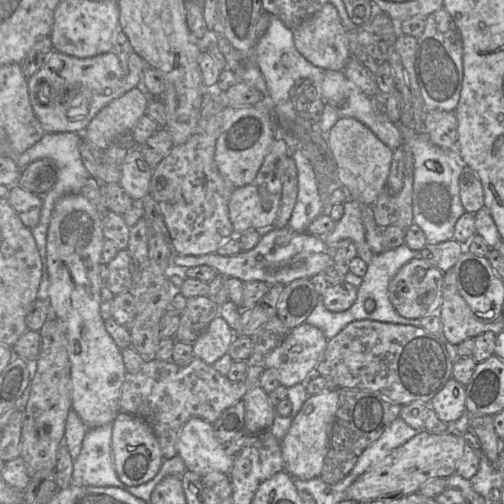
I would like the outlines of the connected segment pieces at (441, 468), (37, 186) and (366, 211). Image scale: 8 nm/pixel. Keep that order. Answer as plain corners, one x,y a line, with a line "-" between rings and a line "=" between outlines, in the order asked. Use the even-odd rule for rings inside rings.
422,430
408,442
393,450
381,462
360,475
346,489
345,500
366,502
417,492
430,479
447,478
455,474
463,452
464,440
462,434
455,431
434,434
=
36,160
21,170
15,185
37,195
45,194
56,181
56,165
53,160
=
348,198
343,206
344,214
334,229
320,237
332,251
340,241
351,240
356,246
357,256
369,264
374,254
385,251
382,228
374,219
371,205

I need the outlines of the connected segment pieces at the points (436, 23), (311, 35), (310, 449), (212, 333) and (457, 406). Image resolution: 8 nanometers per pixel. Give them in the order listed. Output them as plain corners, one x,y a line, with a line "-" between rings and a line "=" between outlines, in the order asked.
443,7
426,17
424,31
417,38
415,73
427,109
455,111
463,80
463,43
460,31
=
330,2
293,29
293,37
298,52
316,67
341,71
350,58
348,31
343,26
336,7
=
339,389
323,391
309,396
293,419
287,434
280,441
284,470
292,478
306,481
320,476
329,449
331,431
338,409
338,400
=
218,315
193,343
193,354
207,364
213,365
228,353
235,336
228,323
=
453,377
432,398
429,406
437,417
452,425
466,412
466,388

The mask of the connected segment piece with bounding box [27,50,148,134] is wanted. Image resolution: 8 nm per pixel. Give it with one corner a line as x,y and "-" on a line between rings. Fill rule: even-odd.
53,50
42,67
27,79
33,112
46,133
82,134
95,115
112,100
136,87
146,92
142,85
142,74
147,66
146,62
134,51
128,55
129,71
124,73
120,58
114,51
81,59
-
44,82
50,87
50,98
46,105
38,99
39,87
-
77,102
88,104
88,113
85,116
67,117
68,109

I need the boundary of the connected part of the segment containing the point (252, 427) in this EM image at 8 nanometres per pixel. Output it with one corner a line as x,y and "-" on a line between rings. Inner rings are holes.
259,384
251,387
243,397
245,405
245,429
252,434
271,428
276,411
268,394

